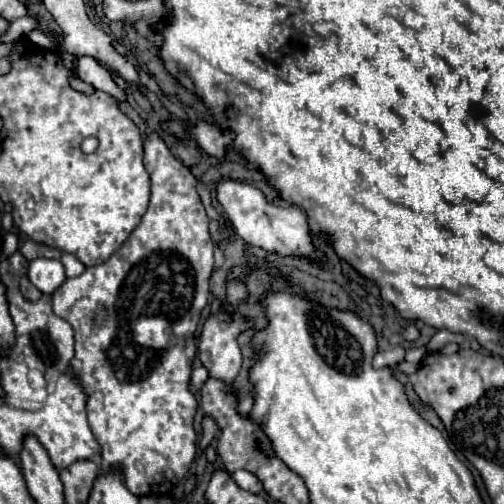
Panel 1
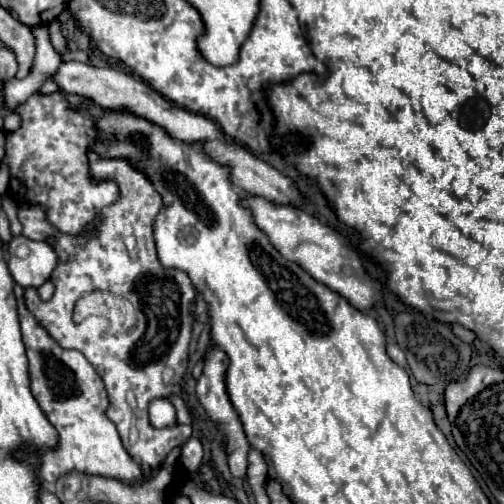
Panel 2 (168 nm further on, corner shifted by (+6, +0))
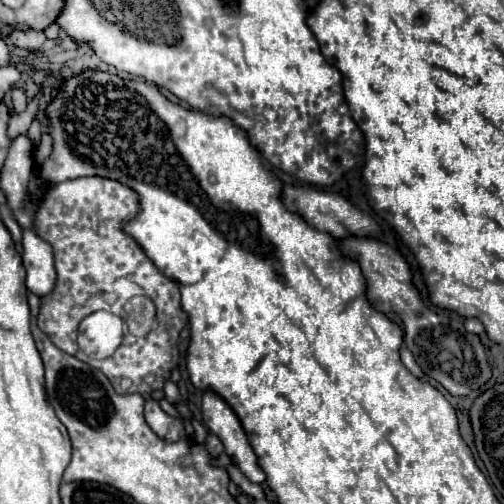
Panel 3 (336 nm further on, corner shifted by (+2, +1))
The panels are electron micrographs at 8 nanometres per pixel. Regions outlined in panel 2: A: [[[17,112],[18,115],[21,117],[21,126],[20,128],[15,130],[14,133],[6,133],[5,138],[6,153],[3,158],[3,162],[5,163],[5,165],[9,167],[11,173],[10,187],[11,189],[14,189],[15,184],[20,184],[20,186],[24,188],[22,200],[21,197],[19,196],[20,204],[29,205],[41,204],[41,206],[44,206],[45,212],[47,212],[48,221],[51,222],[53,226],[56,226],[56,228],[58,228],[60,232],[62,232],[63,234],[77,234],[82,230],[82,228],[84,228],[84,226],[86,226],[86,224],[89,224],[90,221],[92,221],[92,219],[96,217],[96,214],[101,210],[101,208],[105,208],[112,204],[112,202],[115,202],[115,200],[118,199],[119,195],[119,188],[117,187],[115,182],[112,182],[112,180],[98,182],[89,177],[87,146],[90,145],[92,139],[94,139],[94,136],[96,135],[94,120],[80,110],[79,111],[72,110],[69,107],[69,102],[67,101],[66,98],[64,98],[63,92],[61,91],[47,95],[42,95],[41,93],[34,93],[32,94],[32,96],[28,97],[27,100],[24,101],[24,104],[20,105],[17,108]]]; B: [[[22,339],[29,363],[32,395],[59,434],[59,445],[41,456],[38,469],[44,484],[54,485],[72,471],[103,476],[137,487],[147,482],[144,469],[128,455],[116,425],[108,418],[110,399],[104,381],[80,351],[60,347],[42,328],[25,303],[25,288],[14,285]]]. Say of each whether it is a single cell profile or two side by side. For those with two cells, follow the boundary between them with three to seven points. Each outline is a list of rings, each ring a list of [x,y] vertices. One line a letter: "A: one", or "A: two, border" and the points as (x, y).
A: one
B: one

